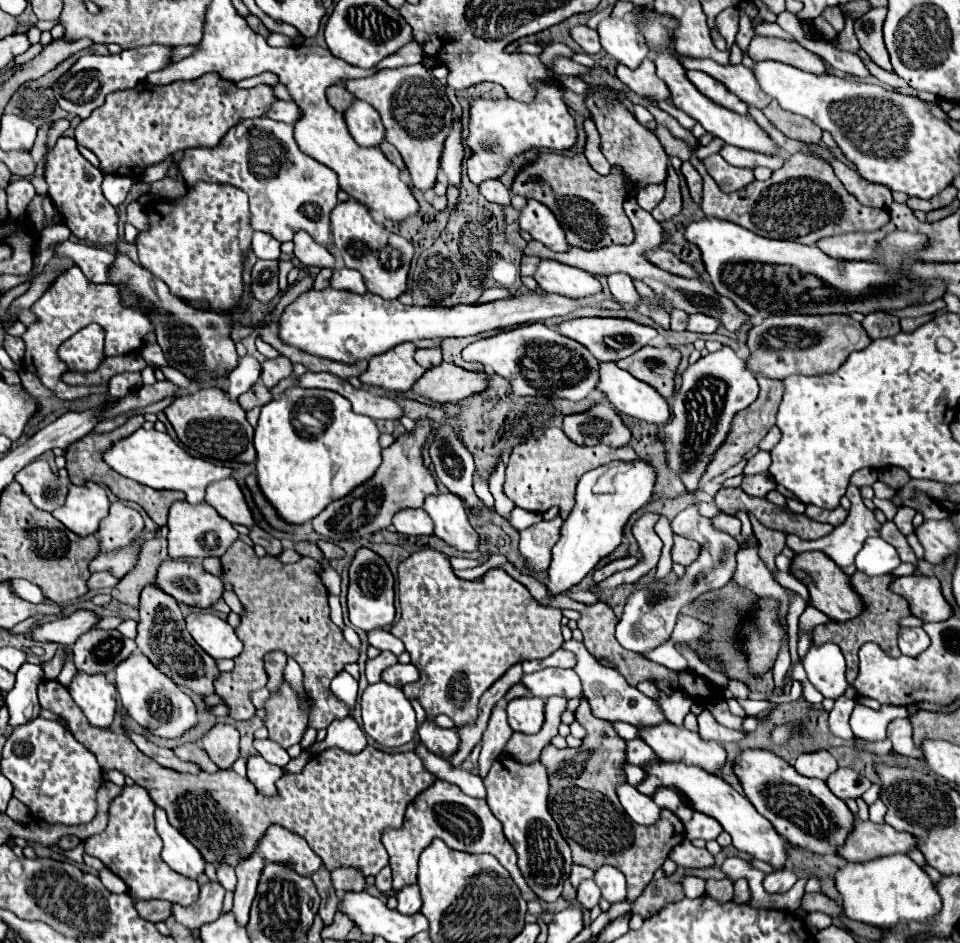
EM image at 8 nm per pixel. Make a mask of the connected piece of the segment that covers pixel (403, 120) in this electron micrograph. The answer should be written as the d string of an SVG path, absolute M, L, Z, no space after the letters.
M418 63L382 69L366 79L346 81L346 89L380 113L386 141L400 151L412 177L412 187L420 191L432 189L440 165L440 149L452 127L452 105L446 97L446 87L422 63Z

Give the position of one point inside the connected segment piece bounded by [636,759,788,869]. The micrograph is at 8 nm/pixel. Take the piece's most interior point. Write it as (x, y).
(706, 793)

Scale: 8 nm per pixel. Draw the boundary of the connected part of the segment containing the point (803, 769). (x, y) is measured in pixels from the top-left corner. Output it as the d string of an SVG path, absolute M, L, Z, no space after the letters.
M820 751L820 753L804 753L798 757L794 769L798 773L802 773L804 777L816 777L826 781L830 777L830 773L836 771L836 759L828 753L828 751Z

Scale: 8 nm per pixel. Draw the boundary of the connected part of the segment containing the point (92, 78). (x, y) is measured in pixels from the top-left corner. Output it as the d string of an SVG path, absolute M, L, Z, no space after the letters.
M148 45L148 47L140 47L140 49L128 49L118 55L106 55L106 57L94 55L94 53L82 55L60 77L60 81L54 81L52 91L54 91L56 103L60 105L60 109L84 119L84 117L88 117L88 113L92 113L96 107L100 107L104 103L108 93L132 89L132 87L136 87L136 83L144 81L148 73L160 71L166 65L170 65L170 53L172 53L172 49L168 49L164 45Z

